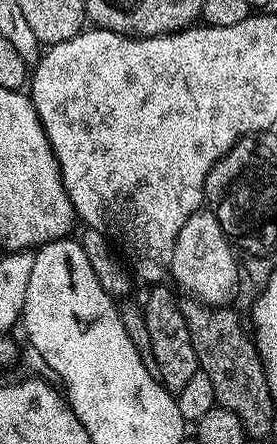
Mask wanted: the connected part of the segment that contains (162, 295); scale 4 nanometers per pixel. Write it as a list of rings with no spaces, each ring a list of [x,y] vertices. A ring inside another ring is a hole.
[[[155,284],[150,287],[147,299],[143,302],[143,326],[147,329],[147,342],[151,345],[149,358],[153,363],[154,373],[165,389],[179,395],[181,388],[198,372],[199,361],[193,352],[193,340],[179,302],[167,284]]]

